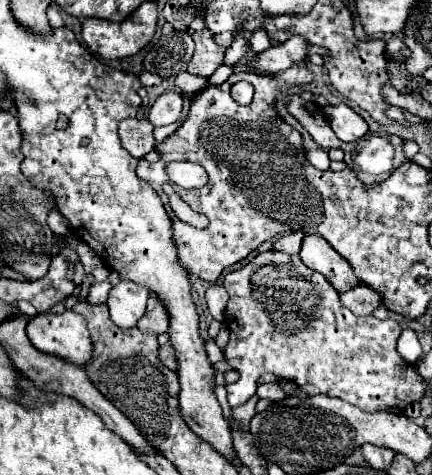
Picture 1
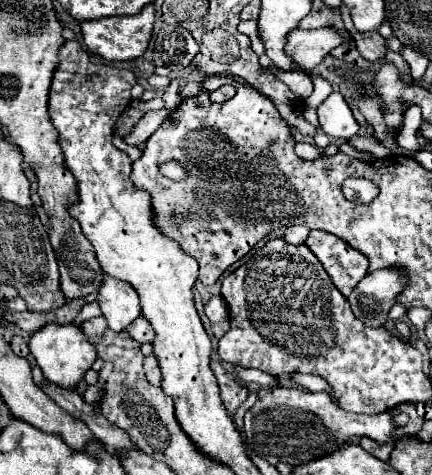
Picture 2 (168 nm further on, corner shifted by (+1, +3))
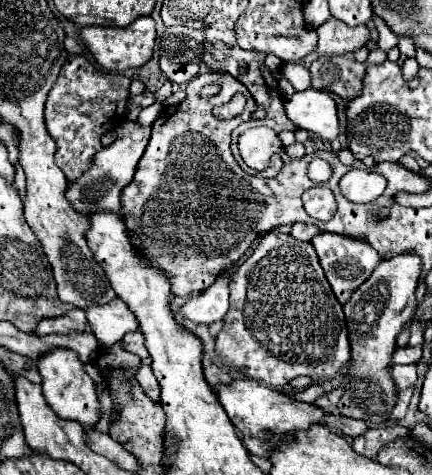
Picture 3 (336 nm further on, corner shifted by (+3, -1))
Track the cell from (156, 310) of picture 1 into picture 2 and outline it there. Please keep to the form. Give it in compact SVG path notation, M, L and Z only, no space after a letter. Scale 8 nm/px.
M139 316L137 320L133 320L133 324L127 326L127 332L131 336L135 336L135 340L139 344L145 344L145 342L153 342L155 340L155 330L153 330L151 322L145 320L145 316Z

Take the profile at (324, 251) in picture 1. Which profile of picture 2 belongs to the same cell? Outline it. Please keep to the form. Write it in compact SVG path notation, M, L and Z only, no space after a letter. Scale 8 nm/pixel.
M311 230L305 244L319 258L343 296L349 296L351 290L365 278L369 266L367 258L361 252L347 248L347 244L337 236L323 230Z

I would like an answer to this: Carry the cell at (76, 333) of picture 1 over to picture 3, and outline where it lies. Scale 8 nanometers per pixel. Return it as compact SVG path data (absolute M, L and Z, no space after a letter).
M55 348L53 352L49 352L49 356L41 356L37 366L43 376L43 396L51 404L53 412L63 420L75 420L83 426L93 428L101 418L101 406L97 400L95 382L83 370L83 362L77 360L77 354L69 352L67 348Z

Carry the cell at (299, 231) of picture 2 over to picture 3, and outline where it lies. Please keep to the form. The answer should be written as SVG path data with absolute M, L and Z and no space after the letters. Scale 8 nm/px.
M293 224L291 228L291 236L303 242L309 242L315 234L319 234L319 228L315 224Z

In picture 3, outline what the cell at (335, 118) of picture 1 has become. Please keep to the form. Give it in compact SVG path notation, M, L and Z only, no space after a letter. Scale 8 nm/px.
M309 88L289 96L287 100L283 98L283 106L285 106L287 118L297 128L313 132L331 142L337 140L339 136L337 106L329 94Z

